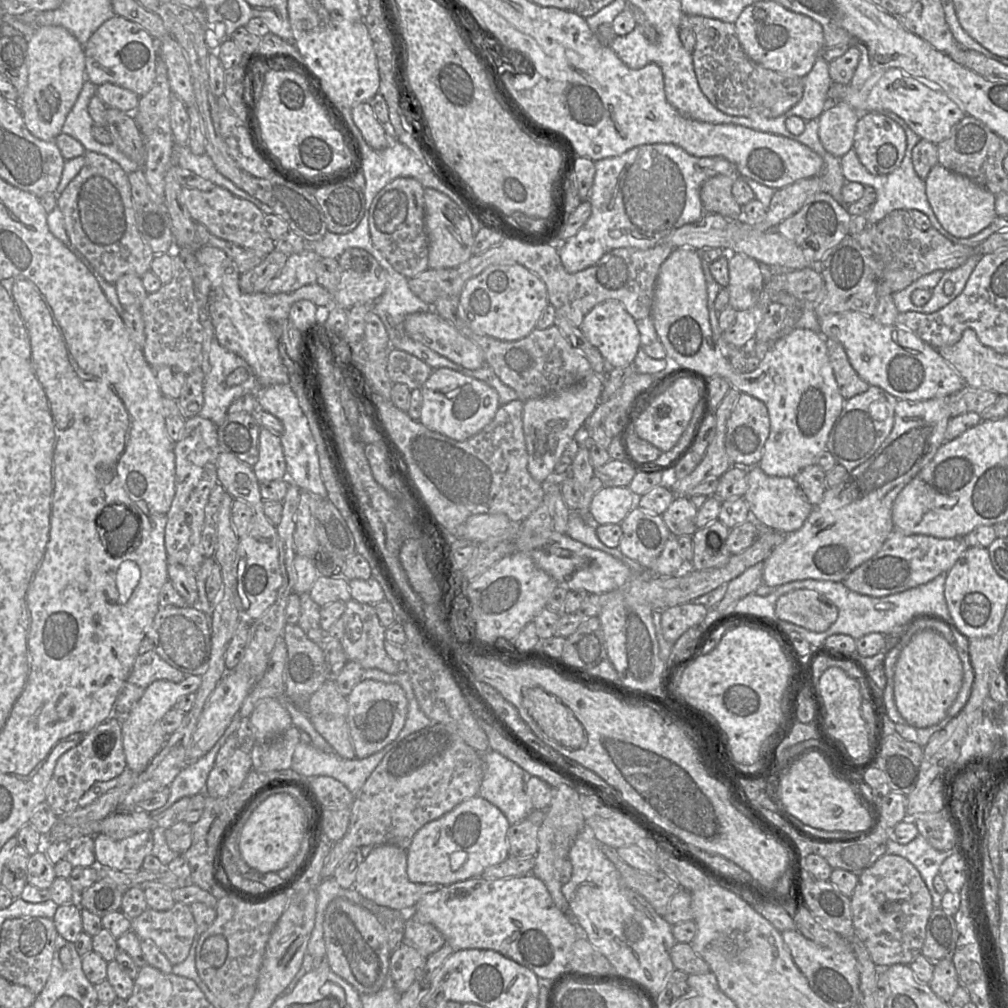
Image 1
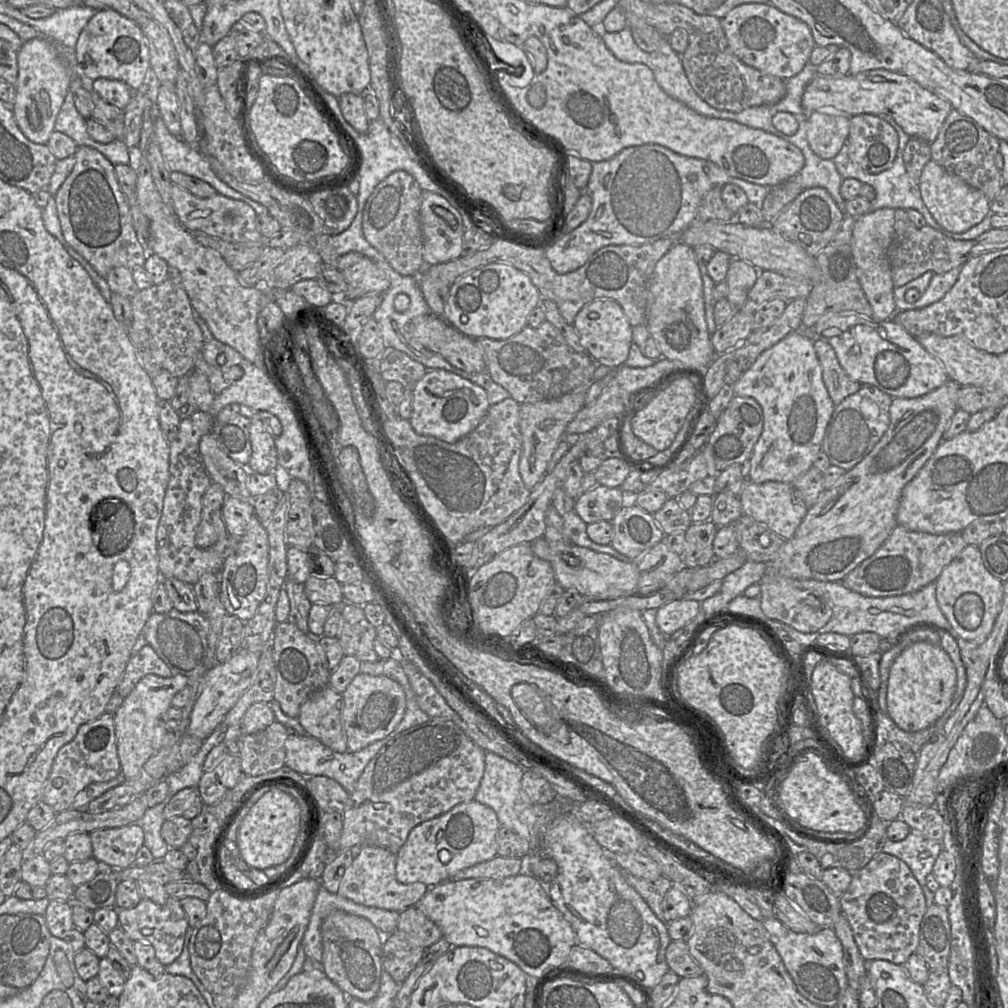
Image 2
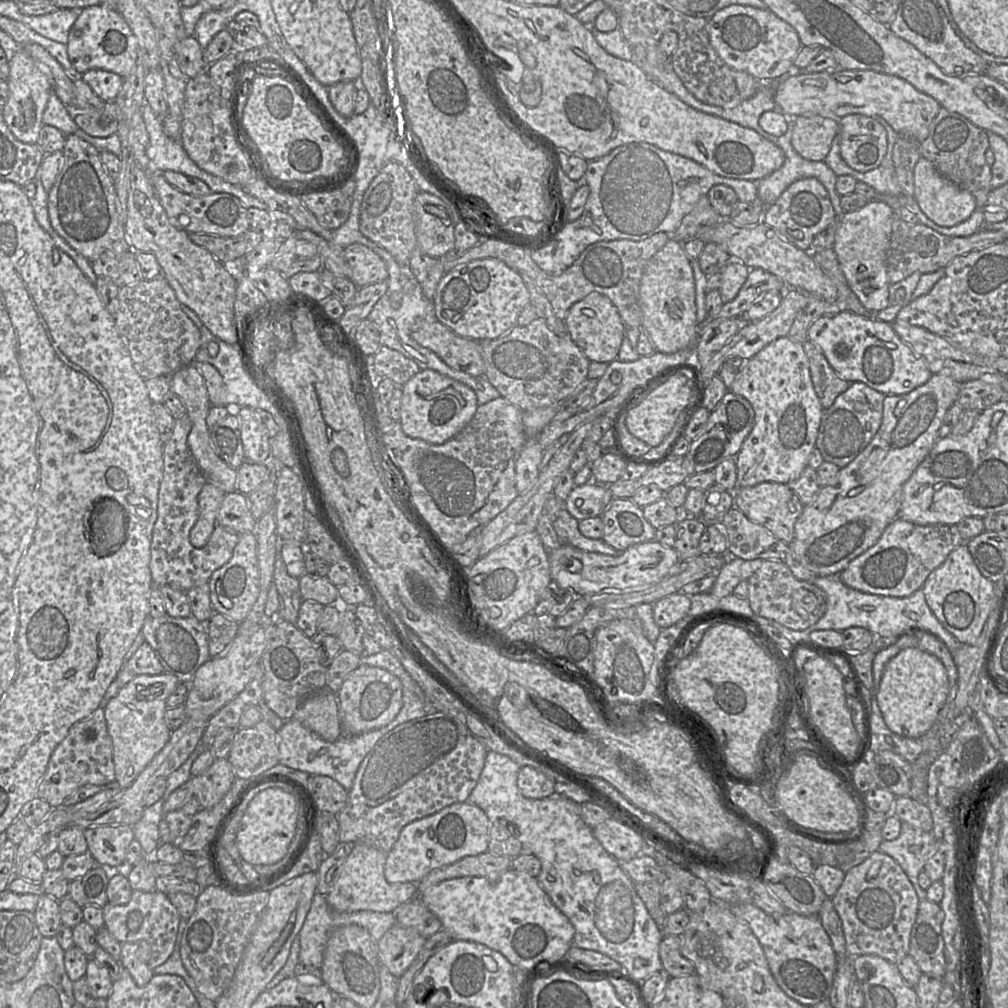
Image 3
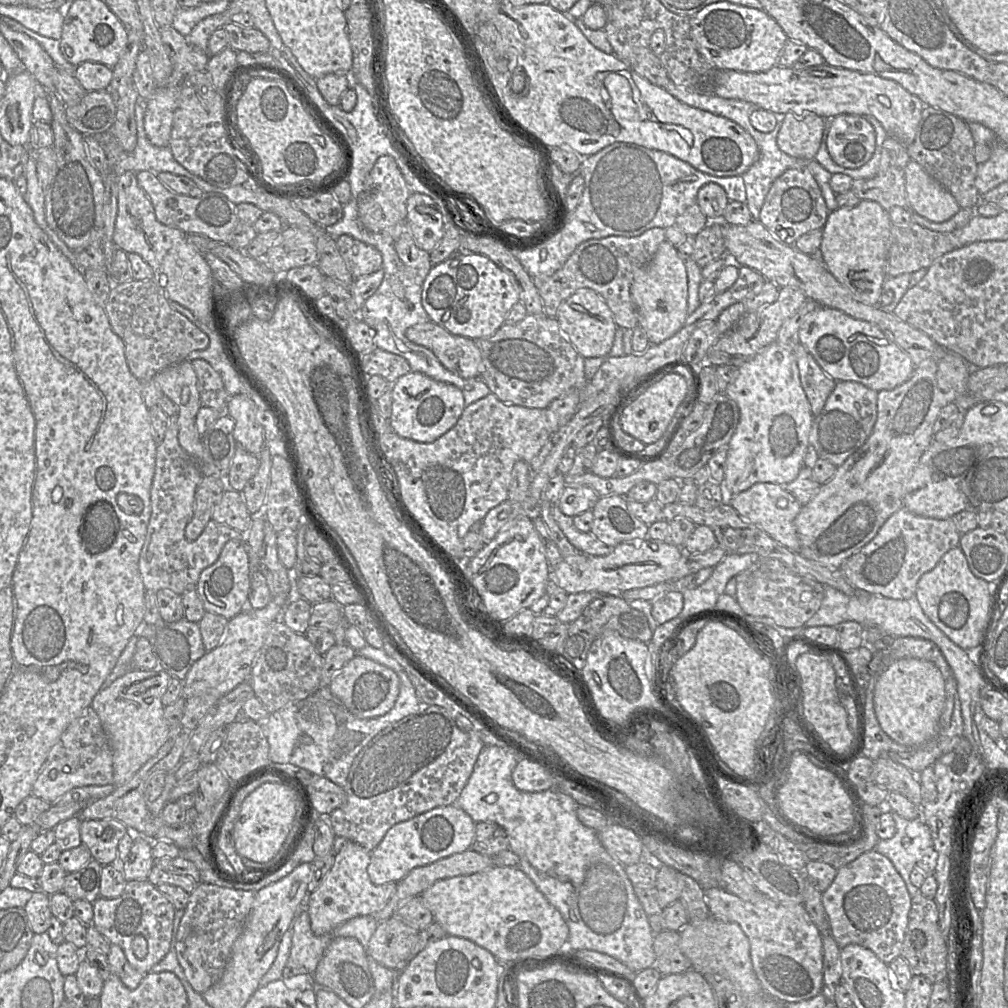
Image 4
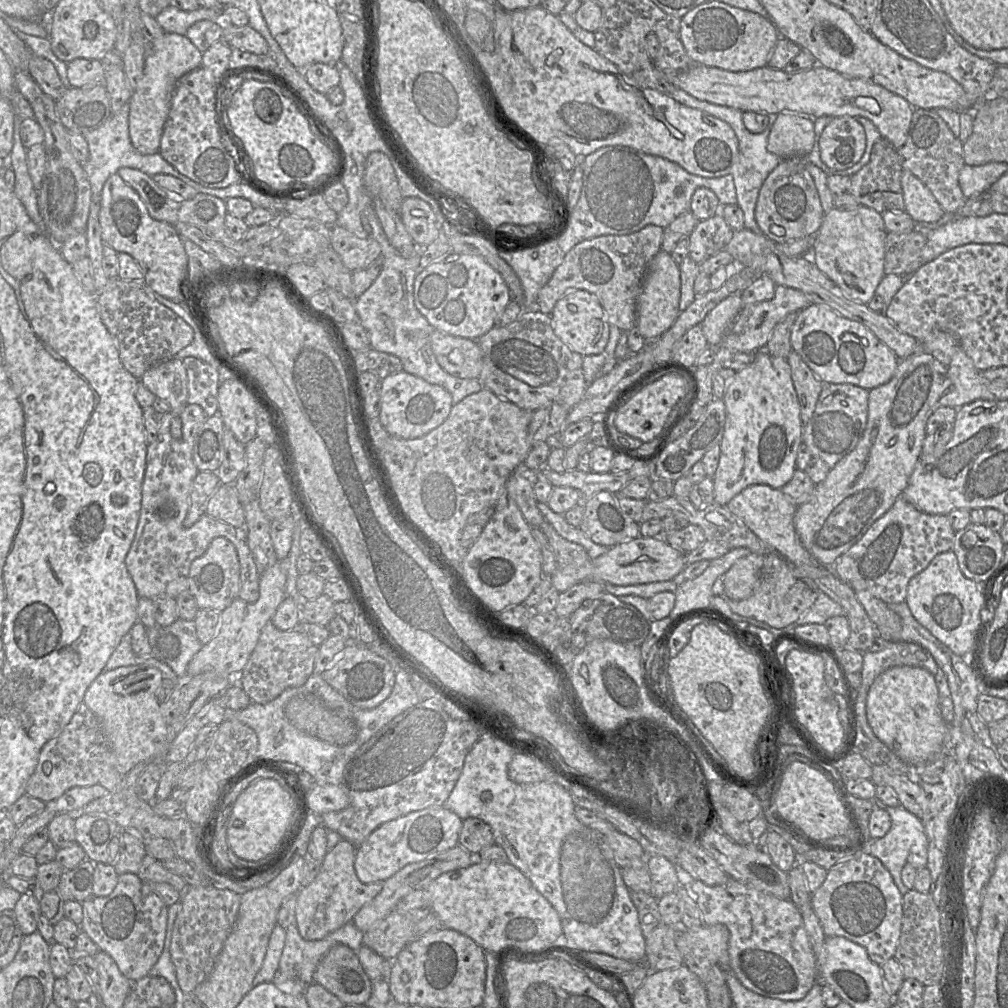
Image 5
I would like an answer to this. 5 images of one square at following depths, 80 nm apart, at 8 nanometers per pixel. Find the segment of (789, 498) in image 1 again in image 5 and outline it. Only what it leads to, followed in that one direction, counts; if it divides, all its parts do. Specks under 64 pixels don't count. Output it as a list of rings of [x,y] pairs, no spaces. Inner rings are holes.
[[[765,484],[746,487],[726,505],[727,509],[739,518],[758,538],[768,544],[782,558],[792,565],[818,563],[803,547],[796,534],[793,519],[797,506],[778,488]]]

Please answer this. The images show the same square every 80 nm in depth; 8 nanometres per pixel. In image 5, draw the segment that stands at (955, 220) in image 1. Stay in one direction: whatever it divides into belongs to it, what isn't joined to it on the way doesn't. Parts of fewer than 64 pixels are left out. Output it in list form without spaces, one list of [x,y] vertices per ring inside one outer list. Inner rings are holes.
[[[904,169],[901,177],[905,211],[916,223],[934,223],[945,211],[931,191],[909,170]]]

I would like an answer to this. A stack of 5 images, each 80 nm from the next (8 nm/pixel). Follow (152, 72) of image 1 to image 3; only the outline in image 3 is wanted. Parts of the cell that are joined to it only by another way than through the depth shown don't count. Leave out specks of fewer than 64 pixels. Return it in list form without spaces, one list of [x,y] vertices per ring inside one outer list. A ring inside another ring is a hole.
[[[100,4],[83,8],[69,31],[66,46],[69,60],[81,74],[98,69],[124,78],[135,70],[138,40],[124,18],[113,7]]]

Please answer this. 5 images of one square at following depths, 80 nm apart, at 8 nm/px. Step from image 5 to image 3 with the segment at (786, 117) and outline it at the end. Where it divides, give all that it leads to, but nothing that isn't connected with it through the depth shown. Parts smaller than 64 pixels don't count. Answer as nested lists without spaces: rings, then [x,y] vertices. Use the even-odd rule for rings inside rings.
[[[815,114],[796,116],[792,127],[791,145],[804,159],[824,161],[838,131],[838,120]]]

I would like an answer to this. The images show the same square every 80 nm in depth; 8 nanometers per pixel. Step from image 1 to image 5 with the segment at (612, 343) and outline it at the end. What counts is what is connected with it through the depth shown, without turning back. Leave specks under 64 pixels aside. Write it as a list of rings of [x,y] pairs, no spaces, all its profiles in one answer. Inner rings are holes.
[[[575,289],[564,294],[549,314],[556,336],[581,356],[603,353],[609,339],[610,323],[597,297],[586,290]]]

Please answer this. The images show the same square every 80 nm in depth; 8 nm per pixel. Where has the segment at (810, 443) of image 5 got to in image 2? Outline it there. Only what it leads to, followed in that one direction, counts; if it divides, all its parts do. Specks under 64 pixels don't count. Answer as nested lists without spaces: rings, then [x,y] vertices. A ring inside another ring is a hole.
[[[861,385],[856,393],[835,406],[821,443],[821,450],[827,455],[831,465],[848,471],[871,452],[889,426],[892,399],[875,386]]]

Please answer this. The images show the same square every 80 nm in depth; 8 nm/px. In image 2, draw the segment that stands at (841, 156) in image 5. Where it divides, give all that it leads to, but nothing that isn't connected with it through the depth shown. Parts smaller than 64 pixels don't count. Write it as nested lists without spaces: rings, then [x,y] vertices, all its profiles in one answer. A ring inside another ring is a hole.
[[[859,114],[850,117],[846,145],[856,167],[865,173],[878,174],[893,165],[899,137],[896,129],[884,119]]]

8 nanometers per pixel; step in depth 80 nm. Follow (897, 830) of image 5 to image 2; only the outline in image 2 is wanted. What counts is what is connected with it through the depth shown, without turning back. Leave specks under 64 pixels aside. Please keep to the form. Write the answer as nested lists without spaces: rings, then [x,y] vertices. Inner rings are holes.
[[[911,830],[902,841],[893,842],[888,839],[882,848],[882,852],[897,857],[910,868],[921,886],[927,906],[934,904],[934,892],[926,886],[926,877],[942,851],[942,840],[931,840],[916,830]]]

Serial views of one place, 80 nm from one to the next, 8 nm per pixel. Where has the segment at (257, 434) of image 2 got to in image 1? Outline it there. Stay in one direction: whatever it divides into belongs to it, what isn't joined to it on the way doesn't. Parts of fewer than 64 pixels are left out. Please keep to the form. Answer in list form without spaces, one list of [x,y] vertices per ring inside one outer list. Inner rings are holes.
[[[261,428],[258,449],[258,460],[252,466],[258,481],[283,480],[286,475],[286,463],[280,436],[266,428]]]

